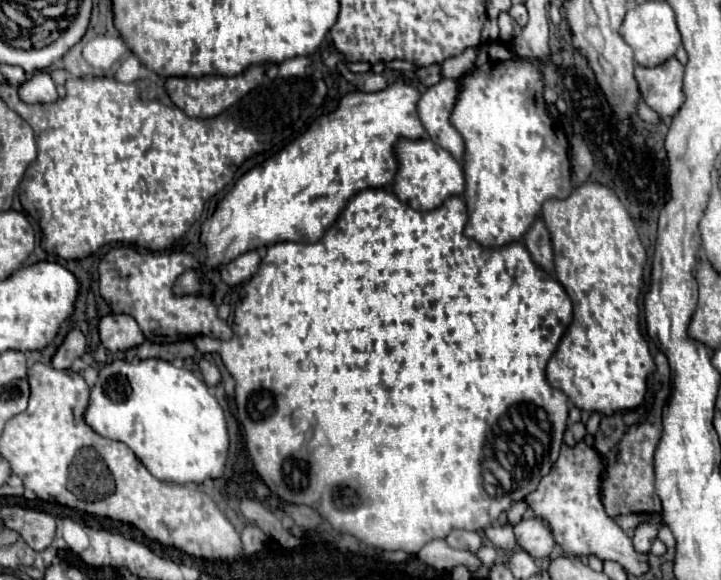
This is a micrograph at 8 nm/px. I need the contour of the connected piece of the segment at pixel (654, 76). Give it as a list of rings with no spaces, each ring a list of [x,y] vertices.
[[[671,57],[657,67],[635,65],[641,99],[661,117],[673,117],[683,103],[683,65]]]

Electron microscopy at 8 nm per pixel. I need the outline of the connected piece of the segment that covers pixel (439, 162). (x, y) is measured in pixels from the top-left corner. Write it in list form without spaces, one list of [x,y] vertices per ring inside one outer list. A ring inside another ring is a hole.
[[[401,139],[395,153],[399,155],[399,175],[395,175],[393,191],[401,203],[413,207],[415,211],[429,211],[439,207],[451,195],[463,195],[465,175],[461,165],[431,139]]]

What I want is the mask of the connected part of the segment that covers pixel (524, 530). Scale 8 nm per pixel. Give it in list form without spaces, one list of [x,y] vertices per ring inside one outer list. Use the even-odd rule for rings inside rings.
[[[539,517],[519,521],[515,525],[515,537],[517,537],[517,543],[533,557],[547,557],[555,547],[551,529]]]

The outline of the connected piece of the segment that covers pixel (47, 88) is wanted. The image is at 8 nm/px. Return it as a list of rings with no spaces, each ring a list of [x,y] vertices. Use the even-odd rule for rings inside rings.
[[[39,71],[19,87],[19,97],[25,103],[53,103],[57,101],[57,87],[49,73]]]

